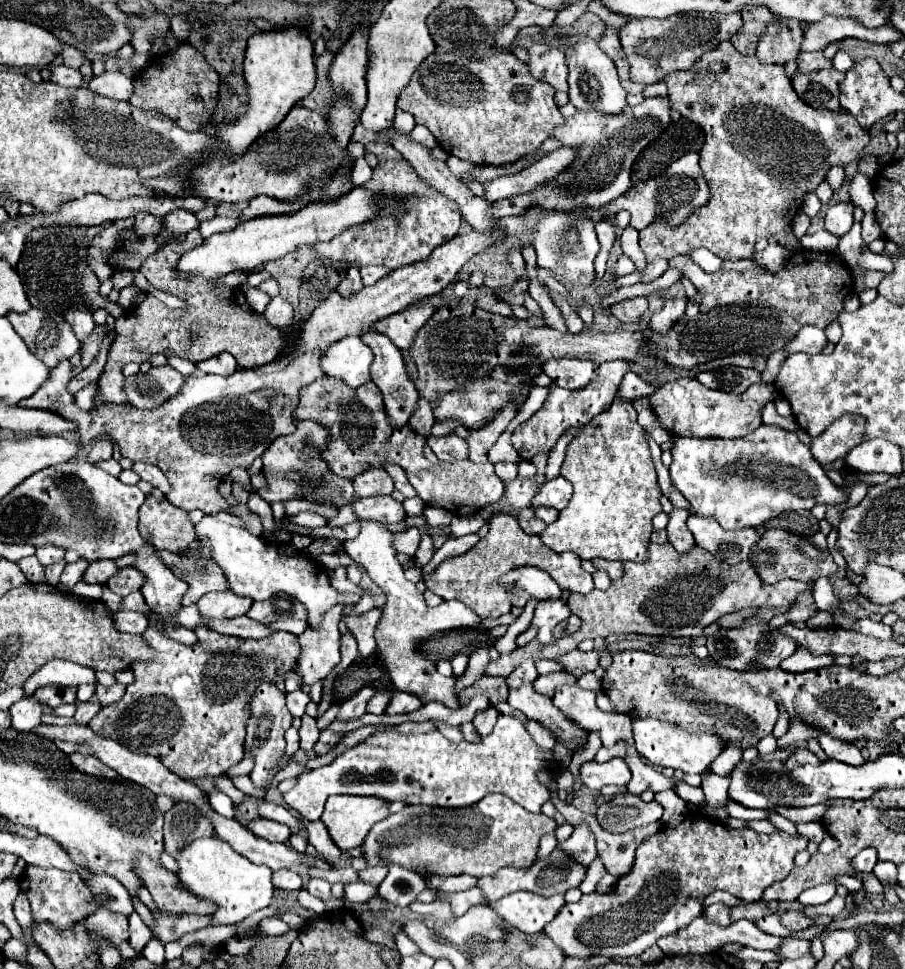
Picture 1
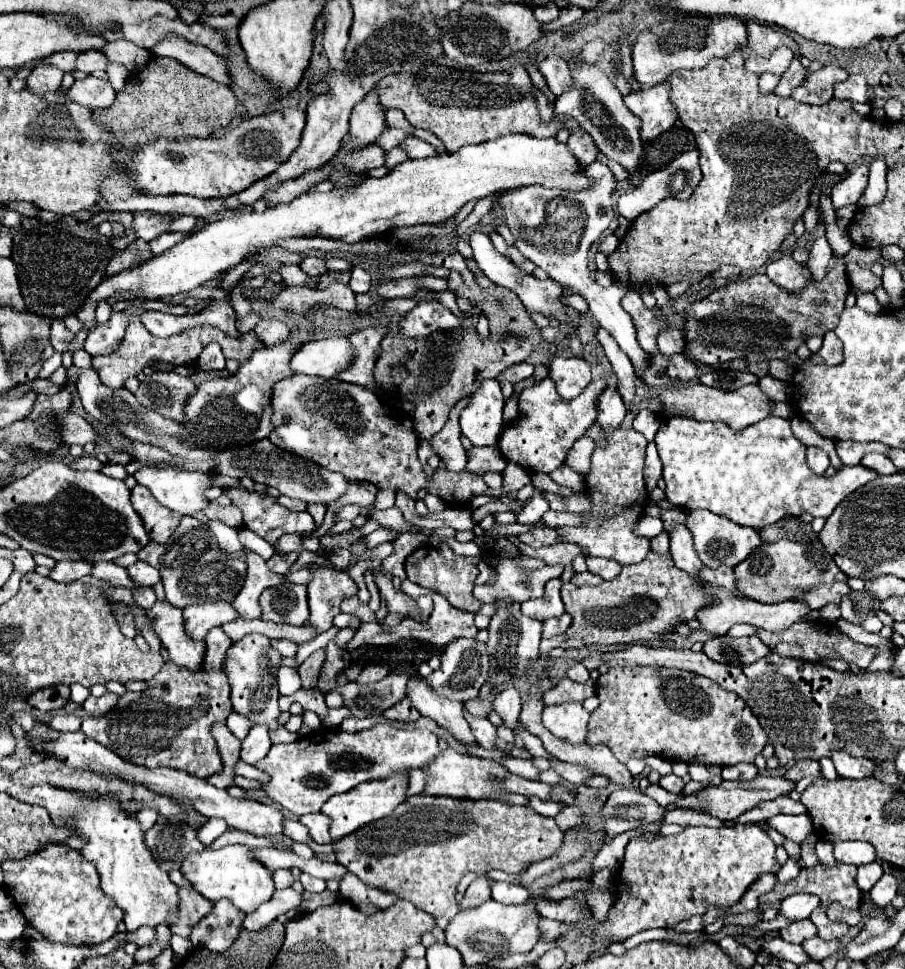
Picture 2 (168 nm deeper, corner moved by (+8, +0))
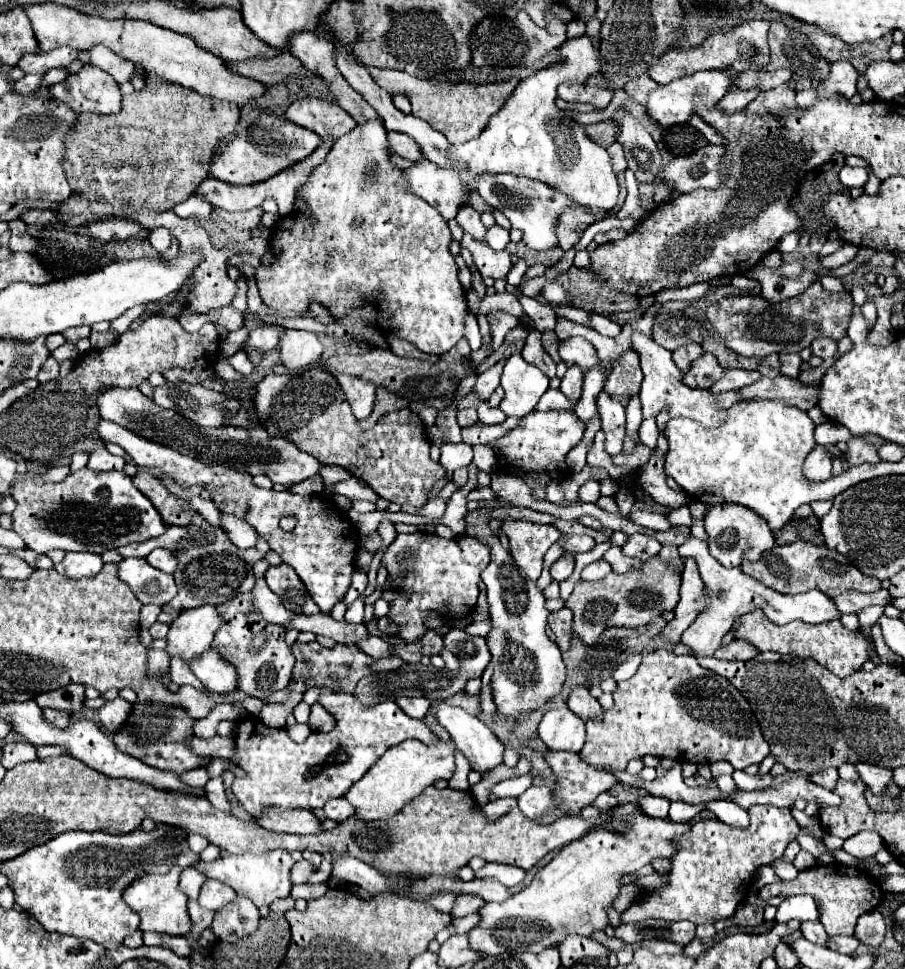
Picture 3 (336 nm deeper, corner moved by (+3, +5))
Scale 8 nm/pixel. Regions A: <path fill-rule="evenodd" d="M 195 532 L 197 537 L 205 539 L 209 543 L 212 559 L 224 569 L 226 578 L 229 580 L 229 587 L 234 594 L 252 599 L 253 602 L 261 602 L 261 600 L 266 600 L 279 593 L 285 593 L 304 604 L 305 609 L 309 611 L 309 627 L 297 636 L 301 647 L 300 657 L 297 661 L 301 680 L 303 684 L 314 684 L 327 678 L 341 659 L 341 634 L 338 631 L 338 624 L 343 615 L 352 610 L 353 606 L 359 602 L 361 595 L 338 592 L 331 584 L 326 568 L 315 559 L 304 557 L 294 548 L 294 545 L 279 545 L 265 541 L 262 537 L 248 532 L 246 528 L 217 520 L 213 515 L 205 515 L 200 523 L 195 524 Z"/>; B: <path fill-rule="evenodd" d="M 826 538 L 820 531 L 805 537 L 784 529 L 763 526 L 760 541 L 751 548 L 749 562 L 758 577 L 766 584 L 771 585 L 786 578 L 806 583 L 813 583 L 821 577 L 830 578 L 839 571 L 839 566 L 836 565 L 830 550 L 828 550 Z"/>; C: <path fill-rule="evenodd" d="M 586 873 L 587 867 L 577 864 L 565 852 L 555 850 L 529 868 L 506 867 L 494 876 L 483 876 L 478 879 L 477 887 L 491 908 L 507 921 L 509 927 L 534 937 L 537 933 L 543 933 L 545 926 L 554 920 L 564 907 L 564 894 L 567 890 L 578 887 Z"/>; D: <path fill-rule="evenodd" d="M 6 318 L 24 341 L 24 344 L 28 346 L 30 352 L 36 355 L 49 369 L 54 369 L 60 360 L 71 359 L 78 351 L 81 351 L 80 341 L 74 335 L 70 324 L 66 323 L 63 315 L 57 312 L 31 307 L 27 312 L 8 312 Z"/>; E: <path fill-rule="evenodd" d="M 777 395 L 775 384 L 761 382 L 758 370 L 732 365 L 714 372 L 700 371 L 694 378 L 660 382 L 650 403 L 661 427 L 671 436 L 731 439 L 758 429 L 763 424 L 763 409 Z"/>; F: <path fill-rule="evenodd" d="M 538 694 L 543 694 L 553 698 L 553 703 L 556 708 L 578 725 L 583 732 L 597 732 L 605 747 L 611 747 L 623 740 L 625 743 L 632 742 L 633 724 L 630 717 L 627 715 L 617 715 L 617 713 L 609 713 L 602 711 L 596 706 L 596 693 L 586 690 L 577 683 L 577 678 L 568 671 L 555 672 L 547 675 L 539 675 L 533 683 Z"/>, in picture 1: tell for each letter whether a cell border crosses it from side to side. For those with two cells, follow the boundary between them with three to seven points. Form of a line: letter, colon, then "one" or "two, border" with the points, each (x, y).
A: two, border (347, 610), (342, 605), (335, 605), (322, 617), (317, 627), (309, 627)
B: one
C: two, border (564, 893), (559, 891), (552, 895), (542, 896), (531, 891), (511, 891), (490, 904)
D: one
E: two, border (696, 377), (708, 387), (735, 393), (742, 393), (752, 383), (760, 382)
F: two, border (576, 683), (561, 684), (554, 691), (553, 697)

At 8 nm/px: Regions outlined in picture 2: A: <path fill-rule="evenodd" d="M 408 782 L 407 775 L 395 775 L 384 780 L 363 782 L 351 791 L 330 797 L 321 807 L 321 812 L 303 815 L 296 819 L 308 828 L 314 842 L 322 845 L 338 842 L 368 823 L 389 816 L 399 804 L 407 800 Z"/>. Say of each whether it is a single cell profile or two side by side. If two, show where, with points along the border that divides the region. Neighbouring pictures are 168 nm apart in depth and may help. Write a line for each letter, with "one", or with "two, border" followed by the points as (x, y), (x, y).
A: two, border (320, 812), (328, 819), (328, 833), (333, 841)

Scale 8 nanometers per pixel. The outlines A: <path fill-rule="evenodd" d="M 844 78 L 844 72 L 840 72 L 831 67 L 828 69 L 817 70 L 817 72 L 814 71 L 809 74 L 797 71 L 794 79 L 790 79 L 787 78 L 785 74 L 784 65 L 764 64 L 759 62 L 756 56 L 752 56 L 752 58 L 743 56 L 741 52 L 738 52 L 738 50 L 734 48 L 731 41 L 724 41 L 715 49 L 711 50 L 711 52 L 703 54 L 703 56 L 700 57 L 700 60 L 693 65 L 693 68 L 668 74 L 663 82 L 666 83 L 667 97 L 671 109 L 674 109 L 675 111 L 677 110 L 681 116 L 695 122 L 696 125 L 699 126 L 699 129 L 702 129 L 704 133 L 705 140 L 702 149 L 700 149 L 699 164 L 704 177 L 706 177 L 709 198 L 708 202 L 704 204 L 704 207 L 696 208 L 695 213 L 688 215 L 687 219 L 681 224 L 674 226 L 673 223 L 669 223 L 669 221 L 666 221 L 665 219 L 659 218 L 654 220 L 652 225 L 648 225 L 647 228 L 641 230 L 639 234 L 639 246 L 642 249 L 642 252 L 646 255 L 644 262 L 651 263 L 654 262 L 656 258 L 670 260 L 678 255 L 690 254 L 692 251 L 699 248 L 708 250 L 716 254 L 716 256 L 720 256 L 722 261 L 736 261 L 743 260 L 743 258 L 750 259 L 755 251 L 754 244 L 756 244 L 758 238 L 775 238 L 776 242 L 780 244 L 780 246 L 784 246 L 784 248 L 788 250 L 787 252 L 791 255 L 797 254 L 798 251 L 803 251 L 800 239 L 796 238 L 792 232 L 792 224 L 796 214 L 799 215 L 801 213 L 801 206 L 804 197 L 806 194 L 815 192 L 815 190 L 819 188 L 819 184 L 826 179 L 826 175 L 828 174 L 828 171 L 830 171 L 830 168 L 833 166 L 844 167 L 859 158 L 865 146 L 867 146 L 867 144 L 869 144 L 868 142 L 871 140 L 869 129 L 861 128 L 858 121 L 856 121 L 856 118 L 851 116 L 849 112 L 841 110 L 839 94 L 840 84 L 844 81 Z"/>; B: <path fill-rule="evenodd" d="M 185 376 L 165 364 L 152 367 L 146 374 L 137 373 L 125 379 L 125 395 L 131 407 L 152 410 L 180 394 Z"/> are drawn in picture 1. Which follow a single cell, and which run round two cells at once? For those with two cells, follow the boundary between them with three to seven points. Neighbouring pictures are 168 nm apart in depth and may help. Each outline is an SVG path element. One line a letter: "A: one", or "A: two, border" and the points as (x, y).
A: two, border (792, 79), (791, 86), (793, 91), (805, 103), (814, 108), (840, 109)
B: one

